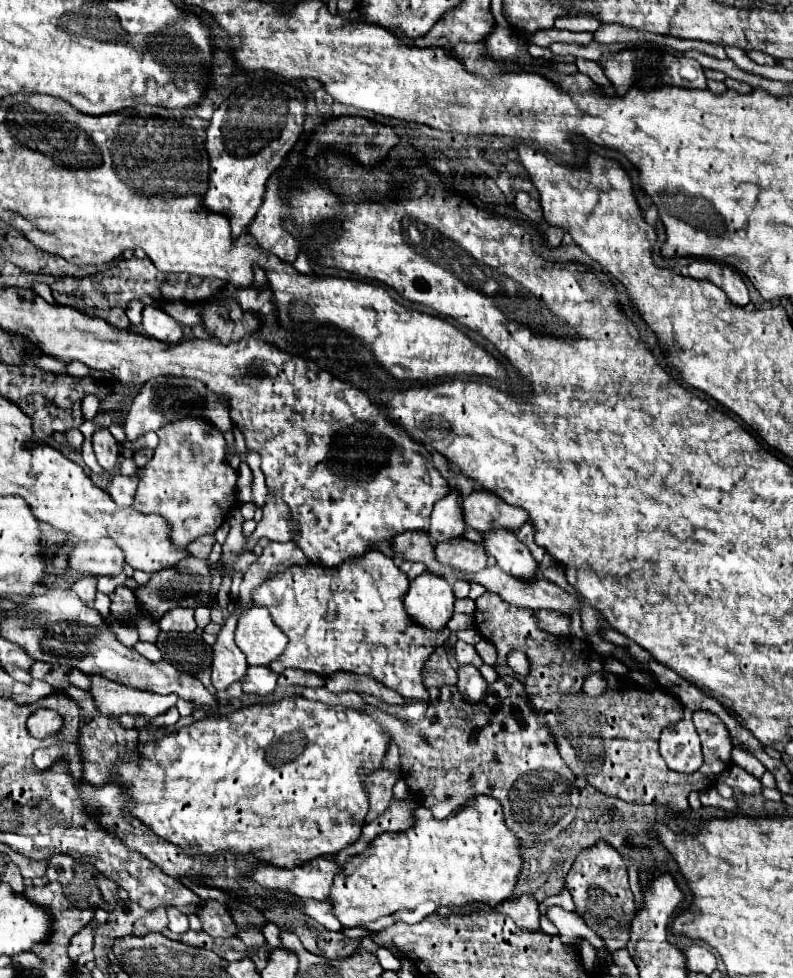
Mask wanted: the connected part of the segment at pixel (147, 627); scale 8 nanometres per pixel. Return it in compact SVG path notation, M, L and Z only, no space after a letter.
M143 619L143 623L139 623L139 641L147 641L147 643L155 643L159 637L159 625L151 623L149 619Z

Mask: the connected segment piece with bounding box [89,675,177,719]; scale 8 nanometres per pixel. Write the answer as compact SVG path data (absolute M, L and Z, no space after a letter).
M89 675L91 687L89 695L103 717L123 715L123 713L139 713L145 717L157 717L167 709L175 707L175 695L155 695L149 691L141 691L101 675Z

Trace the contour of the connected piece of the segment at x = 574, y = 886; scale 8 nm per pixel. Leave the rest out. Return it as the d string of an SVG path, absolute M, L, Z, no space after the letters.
M599 841L597 845L581 851L567 875L565 881L573 903L575 913L587 919L591 913L591 929L605 941L609 953L623 949L629 941L629 927L635 917L635 901L627 883L627 865L625 859L607 843Z

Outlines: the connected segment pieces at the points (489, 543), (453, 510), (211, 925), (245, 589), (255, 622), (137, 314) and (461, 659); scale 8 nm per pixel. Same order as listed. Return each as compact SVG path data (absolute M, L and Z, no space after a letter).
M495 531L495 535L483 535L485 539L485 549L489 555L495 557L497 565L517 577L517 579L533 579L537 561L529 553L527 545L523 545L515 533L511 531Z
M451 491L443 501L435 503L429 535L435 541L451 541L465 537L465 521L455 491Z
M207 901L207 907L203 907L203 911L199 911L199 919L201 919L201 925L203 925L203 931L211 937L223 937L223 939L229 939L229 937L235 937L237 933L237 925L233 923L231 915L221 909L221 905L213 903L213 901Z
M287 541L287 543L269 543L263 549L263 555L247 569L243 583L241 583L241 591L239 591L239 599L243 605L249 603L249 595L255 587L259 587L259 583L263 583L265 579L269 579L271 575L277 575L279 571L285 571L287 567L293 565L307 565L307 557L303 555L303 551L299 551L299 547L295 547L295 543Z
M251 607L239 615L235 641L249 665L269 667L287 647L287 635L273 623L265 607Z
M133 299L131 303L129 303L129 307L127 307L127 317L129 317L129 321L133 323L133 325L139 325L141 323L141 313L143 313L143 301L139 301L139 299Z
M457 641L457 645L455 645L455 659L457 659L459 665L475 665L475 667L481 667L483 665L483 661L477 655L475 647L473 645L467 645L463 641Z

